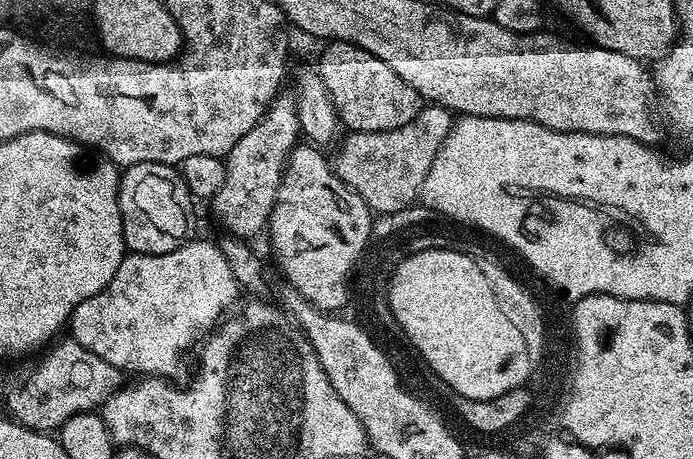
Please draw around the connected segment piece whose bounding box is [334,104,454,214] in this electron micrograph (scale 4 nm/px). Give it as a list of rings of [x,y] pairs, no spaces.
[[[428,104],[421,107],[420,113],[410,123],[398,130],[348,132],[344,146],[340,150],[340,157],[334,160],[336,177],[347,188],[357,192],[373,213],[383,214],[410,208],[417,203],[426,182],[426,176],[430,174],[430,166],[434,162],[442,142],[446,142],[453,123],[453,113],[449,112],[447,108],[439,108],[436,104]]]

